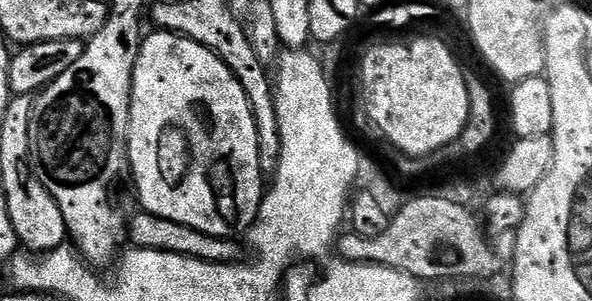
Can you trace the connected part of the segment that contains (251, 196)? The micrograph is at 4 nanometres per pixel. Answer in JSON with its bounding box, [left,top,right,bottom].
[128,30,266,239]

